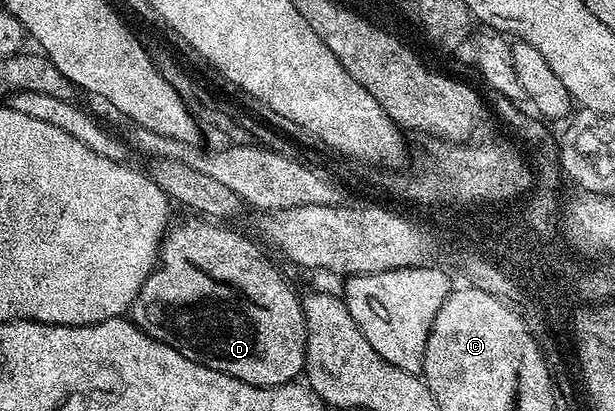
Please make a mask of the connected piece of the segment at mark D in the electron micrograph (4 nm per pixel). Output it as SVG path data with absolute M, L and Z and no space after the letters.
M190 218L194 220L182 220L171 223L166 229L165 236L162 237L162 246L158 253L157 267L154 272L140 286L140 294L136 294L134 304L131 306L128 316L138 328L142 328L154 340L164 342L172 346L184 358L192 362L200 362L200 366L208 366L220 374L228 374L245 384L260 386L261 388L271 388L281 384L293 384L303 375L306 367L306 323L302 314L302 306L299 293L294 293L286 285L284 277L278 273L278 268L249 240L246 236L241 236L238 232L233 232L230 226L223 226L218 222L211 222L206 218Z

